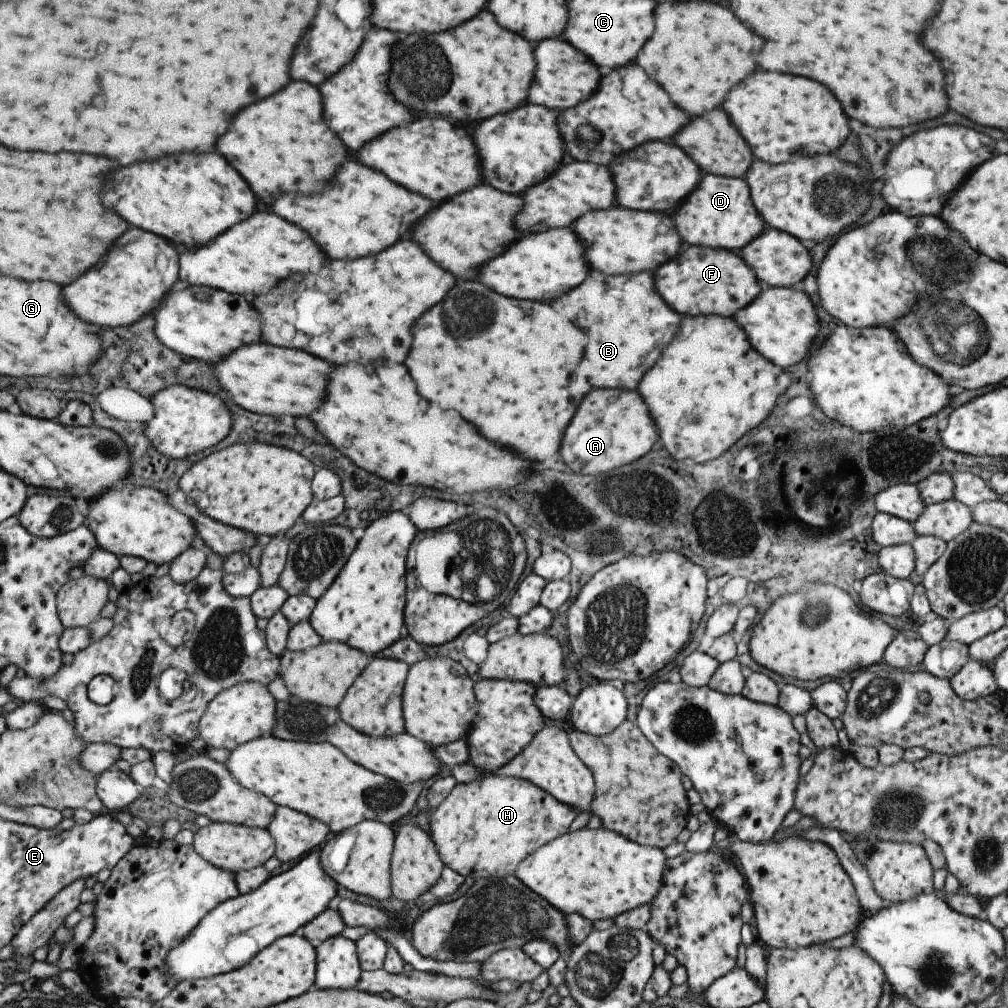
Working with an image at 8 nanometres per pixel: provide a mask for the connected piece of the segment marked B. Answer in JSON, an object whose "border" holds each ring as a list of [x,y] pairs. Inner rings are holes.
{"border":[[[591,269],[575,290],[551,302],[571,322],[579,322],[583,360],[575,374],[591,382],[591,388],[635,390],[639,378],[655,364],[661,350],[679,332],[681,316],[659,296],[654,276],[645,271],[630,275],[606,275]]]}

